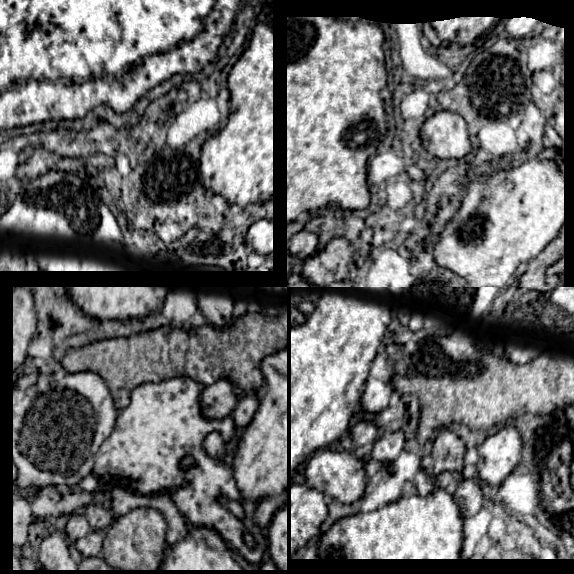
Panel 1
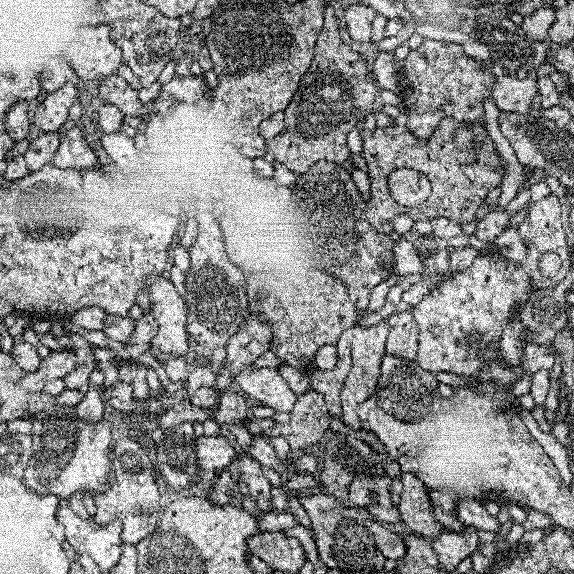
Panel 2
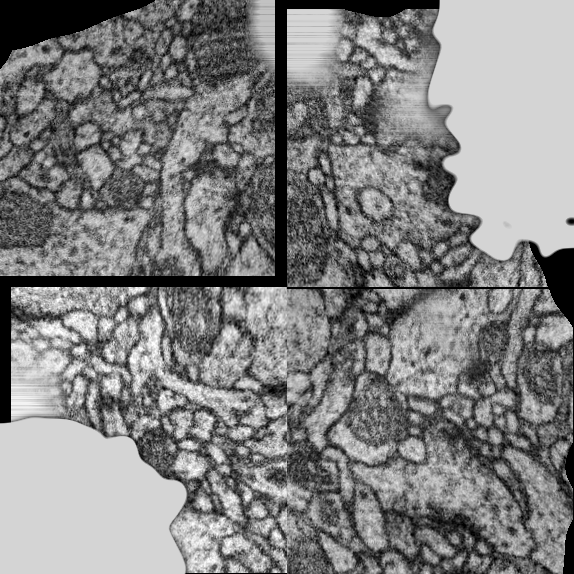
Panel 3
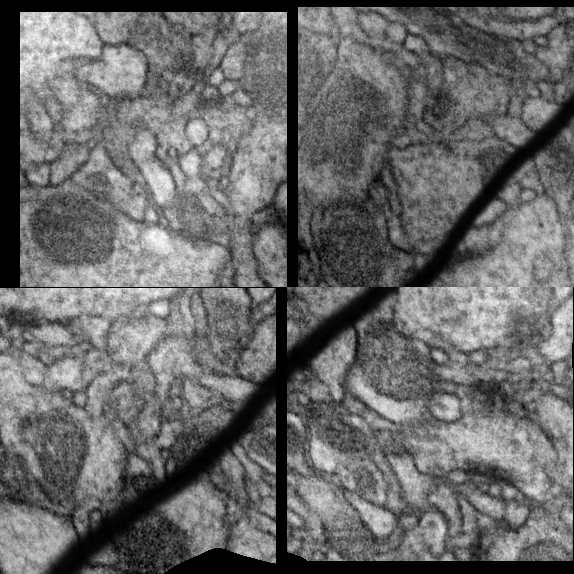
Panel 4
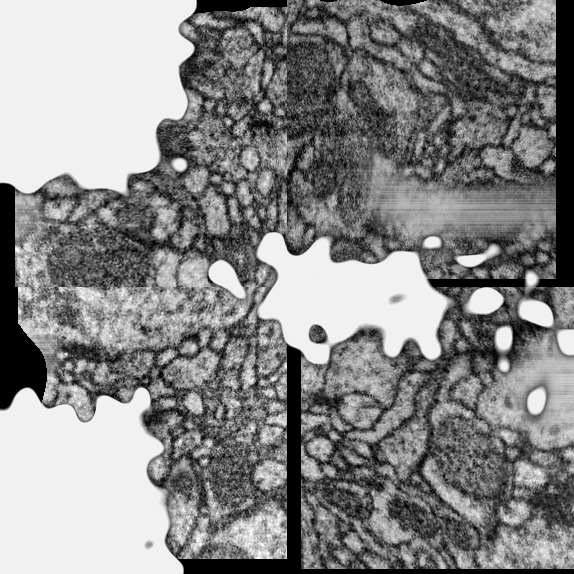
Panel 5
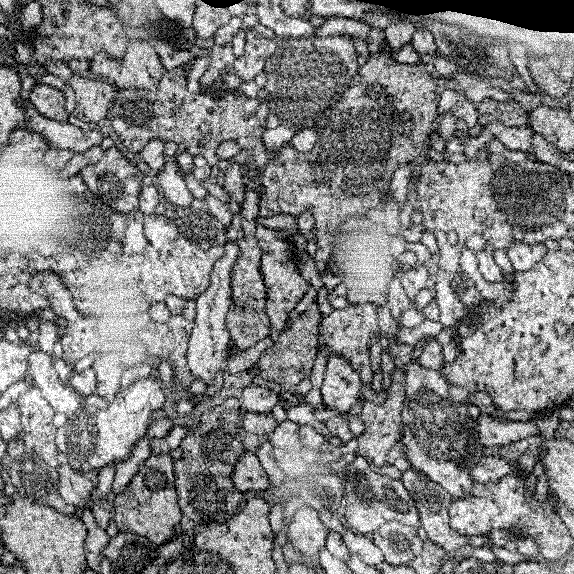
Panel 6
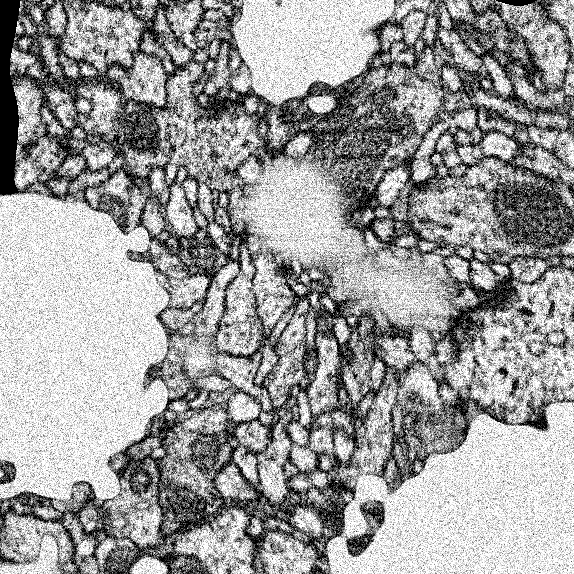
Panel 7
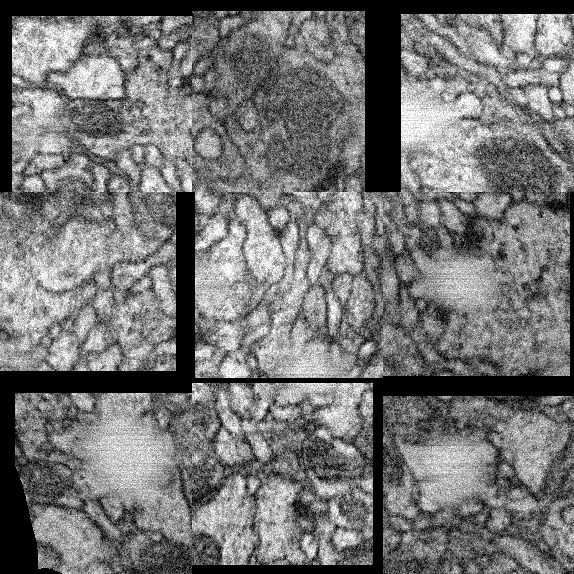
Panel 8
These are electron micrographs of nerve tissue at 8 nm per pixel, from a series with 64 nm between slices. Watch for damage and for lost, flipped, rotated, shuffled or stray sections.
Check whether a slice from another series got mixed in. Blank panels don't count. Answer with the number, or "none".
1

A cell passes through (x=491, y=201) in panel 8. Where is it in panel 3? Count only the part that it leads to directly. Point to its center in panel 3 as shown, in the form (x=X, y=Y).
(x=455, y=256)

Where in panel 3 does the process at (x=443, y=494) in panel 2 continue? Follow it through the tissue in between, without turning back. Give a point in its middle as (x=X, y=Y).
(x=401, y=534)

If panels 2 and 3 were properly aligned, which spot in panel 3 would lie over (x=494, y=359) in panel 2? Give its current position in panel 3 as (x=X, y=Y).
(x=450, y=385)

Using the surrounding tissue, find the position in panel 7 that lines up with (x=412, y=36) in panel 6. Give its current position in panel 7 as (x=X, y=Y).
(x=423, y=40)

